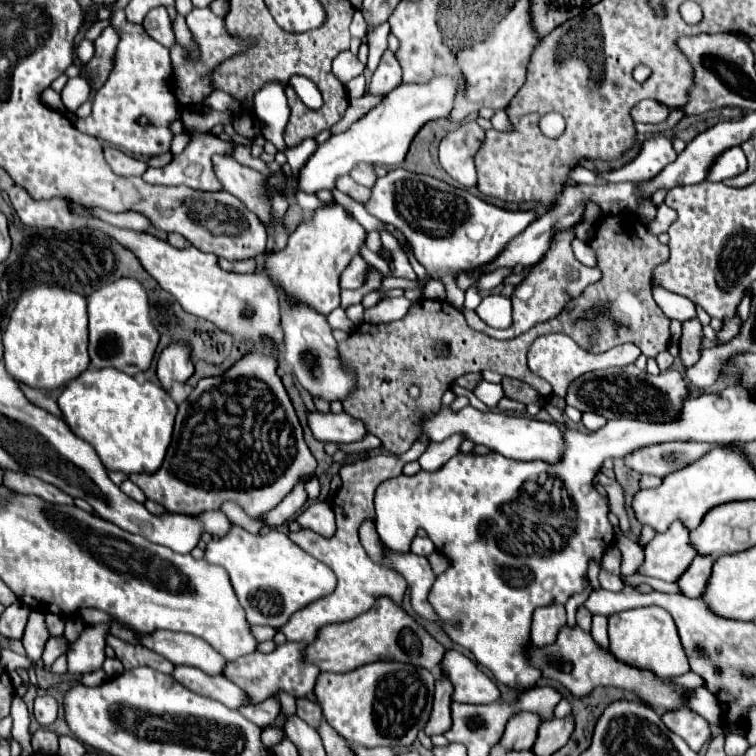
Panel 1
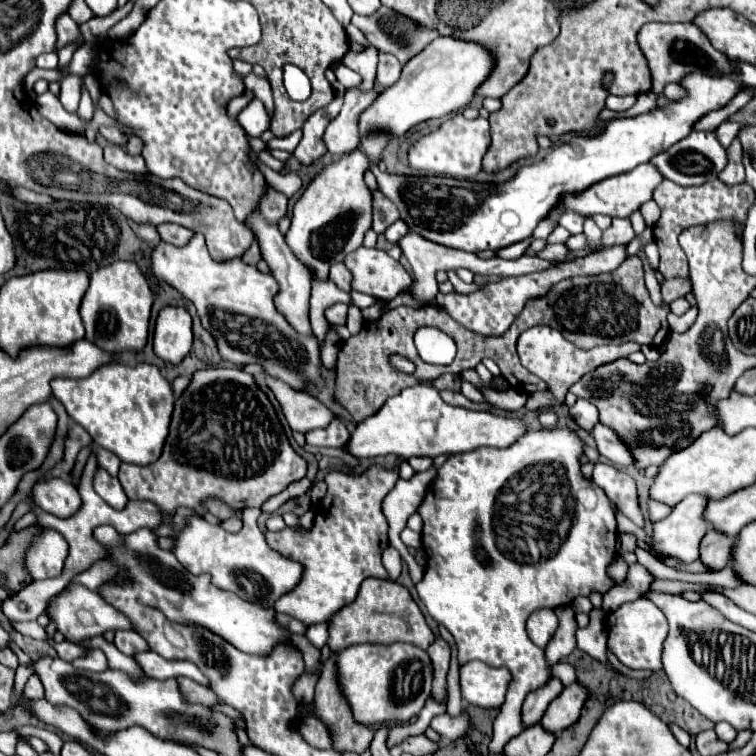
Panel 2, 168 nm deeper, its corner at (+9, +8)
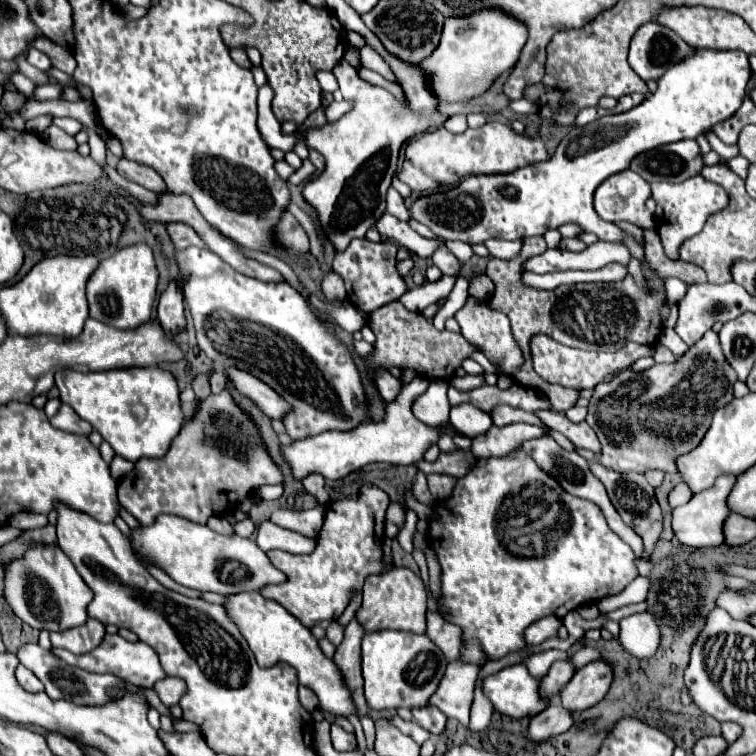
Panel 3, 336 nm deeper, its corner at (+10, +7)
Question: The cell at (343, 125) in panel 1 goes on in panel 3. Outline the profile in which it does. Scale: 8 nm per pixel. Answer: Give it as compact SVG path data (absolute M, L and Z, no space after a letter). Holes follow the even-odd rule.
M303 160L303 166L289 178L289 182L291 184L295 184L295 186L301 186L301 184L305 184L313 174L315 174L315 166L313 164L309 164L311 160Z

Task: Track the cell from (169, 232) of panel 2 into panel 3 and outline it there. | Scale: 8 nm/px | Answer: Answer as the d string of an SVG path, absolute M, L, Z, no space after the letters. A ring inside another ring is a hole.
M171 222L171 224L167 224L167 232L169 232L169 236L171 236L177 250L185 250L189 246L207 248L207 244L197 236L197 232L193 228L189 228L189 224Z

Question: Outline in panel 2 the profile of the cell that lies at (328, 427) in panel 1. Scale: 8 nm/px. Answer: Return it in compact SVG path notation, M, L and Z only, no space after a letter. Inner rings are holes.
M268 377L268 385L274 391L276 399L280 401L292 431L306 433L312 429L328 427L330 421L334 419L334 413L326 405L322 405L318 399L310 397L308 393L294 391L290 385L274 377Z

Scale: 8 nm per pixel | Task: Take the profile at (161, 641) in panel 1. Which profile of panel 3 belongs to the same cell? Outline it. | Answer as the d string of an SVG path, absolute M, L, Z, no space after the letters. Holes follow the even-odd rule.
M31 542L21 558L5 566L5 598L13 614L31 628L61 632L85 624L93 592L57 544Z

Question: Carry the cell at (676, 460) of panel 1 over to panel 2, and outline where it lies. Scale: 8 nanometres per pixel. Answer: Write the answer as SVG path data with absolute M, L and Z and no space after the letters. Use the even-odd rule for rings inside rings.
M596 423L594 429L592 429L592 435L596 439L598 453L602 457L606 457L610 463L614 463L618 467L634 465L634 455L630 453L626 443L622 443L622 439L618 439L616 431L610 431L610 427L606 427L602 423Z

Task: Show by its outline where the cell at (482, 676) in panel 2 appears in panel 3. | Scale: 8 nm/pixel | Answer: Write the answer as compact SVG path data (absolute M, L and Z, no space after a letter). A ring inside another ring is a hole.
M523 664L503 668L487 676L483 692L493 702L493 708L511 718L535 716L551 704L551 698L541 696L541 678L533 678Z

